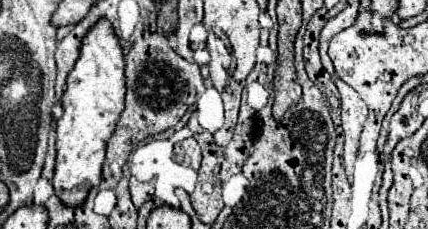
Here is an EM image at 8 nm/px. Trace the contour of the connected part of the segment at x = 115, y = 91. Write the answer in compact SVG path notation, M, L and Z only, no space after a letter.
M98 19L84 35L80 45L80 57L66 79L66 91L62 95L64 115L56 127L56 173L54 191L64 205L82 205L88 191L100 185L106 141L116 129L116 123L124 111L126 79L124 79L124 53L108 19Z

